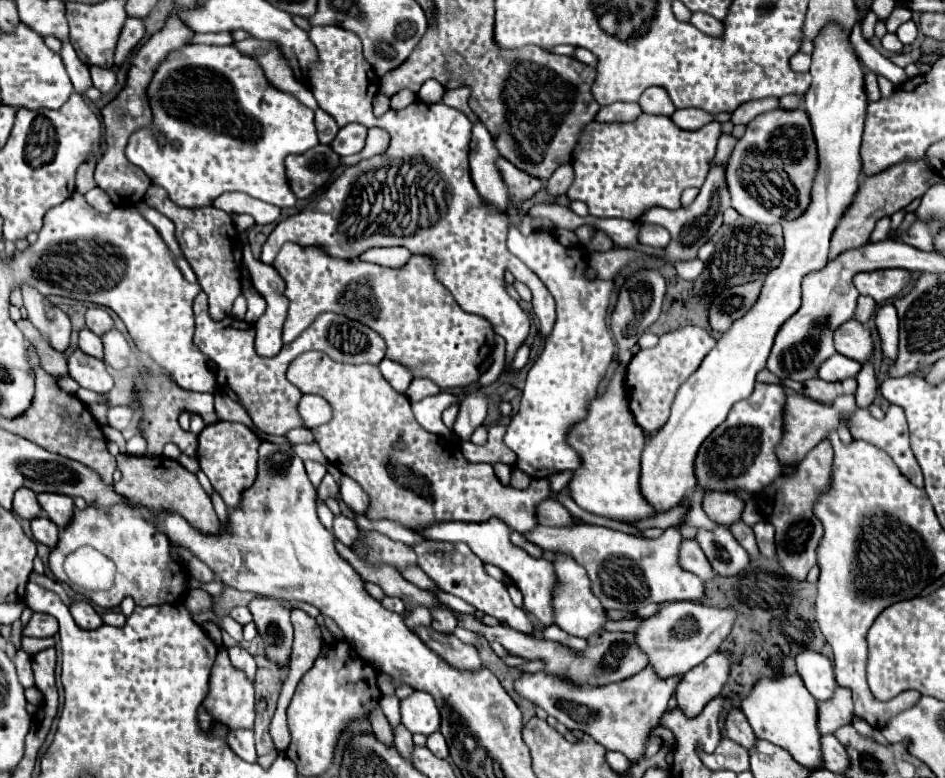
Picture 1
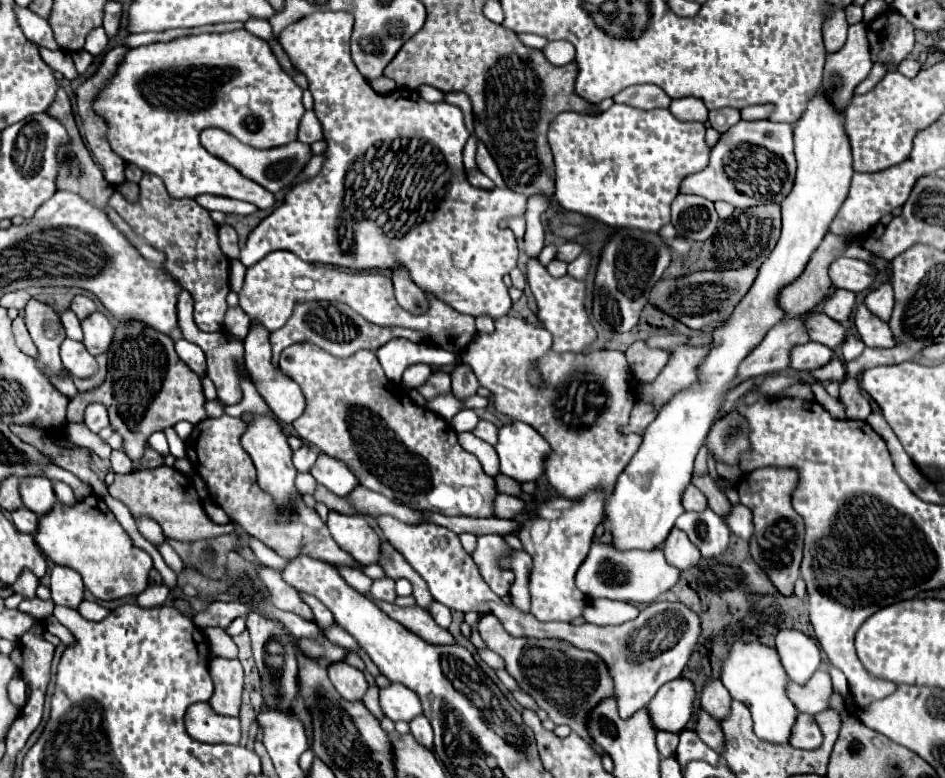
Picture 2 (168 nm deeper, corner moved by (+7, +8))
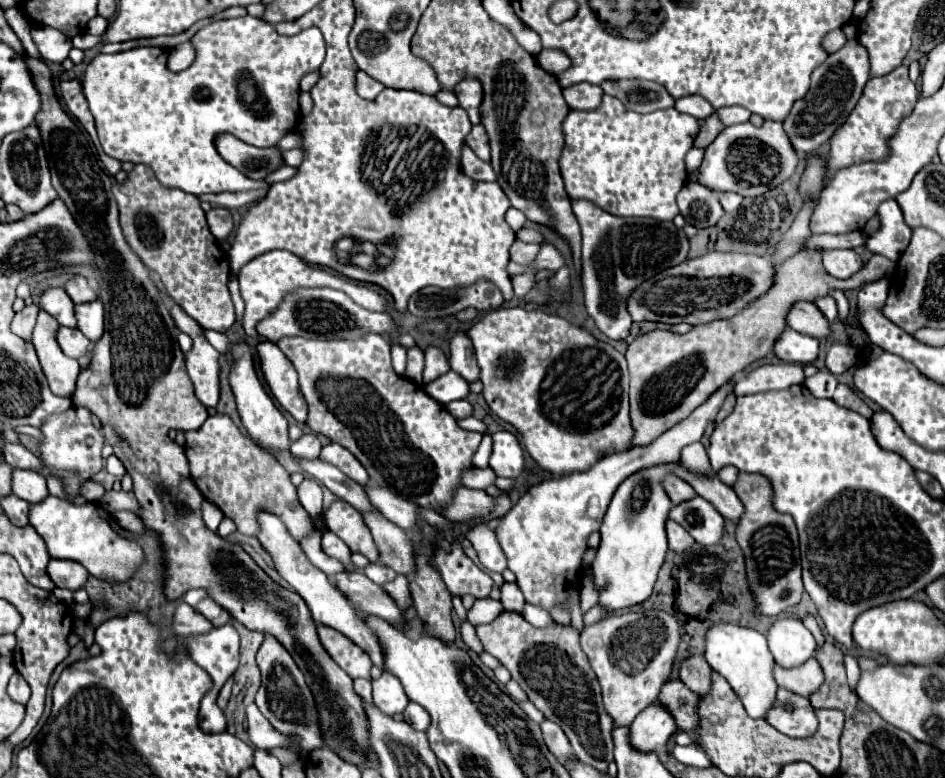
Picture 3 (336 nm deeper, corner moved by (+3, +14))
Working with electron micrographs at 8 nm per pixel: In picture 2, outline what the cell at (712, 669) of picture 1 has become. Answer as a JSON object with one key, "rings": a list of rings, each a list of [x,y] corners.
{"rings":[[[678,677],[660,687],[658,695],[648,703],[648,713],[658,731],[678,733],[686,727],[694,713],[696,687],[690,679]]]}

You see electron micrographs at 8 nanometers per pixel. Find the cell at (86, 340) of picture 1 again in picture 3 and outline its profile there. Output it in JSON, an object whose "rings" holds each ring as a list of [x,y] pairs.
{"rings":[[[48,287],[40,295],[40,309],[50,313],[60,325],[64,325],[64,327],[76,327],[76,317],[72,313],[74,303],[64,293],[62,287]]]}

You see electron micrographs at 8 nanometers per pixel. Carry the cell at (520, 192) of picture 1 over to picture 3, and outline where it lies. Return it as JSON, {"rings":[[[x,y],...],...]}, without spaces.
{"rings":[[[474,125],[472,131],[466,135],[464,143],[482,159],[482,161],[490,161],[490,145],[488,145],[488,135],[486,129],[482,125]]]}

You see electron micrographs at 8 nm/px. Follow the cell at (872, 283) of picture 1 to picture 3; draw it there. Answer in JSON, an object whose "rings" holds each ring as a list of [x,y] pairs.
{"rings":[[[834,249],[834,251],[824,251],[822,253],[822,265],[828,275],[836,279],[850,279],[856,271],[862,269],[862,261],[856,251],[848,249]]]}

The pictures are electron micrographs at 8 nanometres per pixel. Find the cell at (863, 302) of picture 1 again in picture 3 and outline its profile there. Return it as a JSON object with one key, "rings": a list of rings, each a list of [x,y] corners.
{"rings":[[[818,297],[818,299],[814,299],[814,305],[824,313],[824,317],[828,319],[828,321],[834,321],[836,319],[836,315],[838,315],[838,311],[836,311],[836,301],[832,299],[832,297]]]}

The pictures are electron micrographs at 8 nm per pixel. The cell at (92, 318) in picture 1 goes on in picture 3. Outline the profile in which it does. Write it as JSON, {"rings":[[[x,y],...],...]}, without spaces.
{"rings":[[[74,275],[66,285],[64,285],[68,297],[74,301],[74,303],[88,303],[88,301],[94,301],[96,299],[96,291],[88,285],[86,277],[82,275]]]}

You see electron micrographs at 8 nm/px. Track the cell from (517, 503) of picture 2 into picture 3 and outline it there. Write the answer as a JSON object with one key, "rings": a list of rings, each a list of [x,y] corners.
{"rings":[[[466,487],[454,489],[454,497],[448,507],[436,509],[448,521],[470,521],[472,517],[484,515],[492,509],[492,497],[484,491],[472,491]]]}

